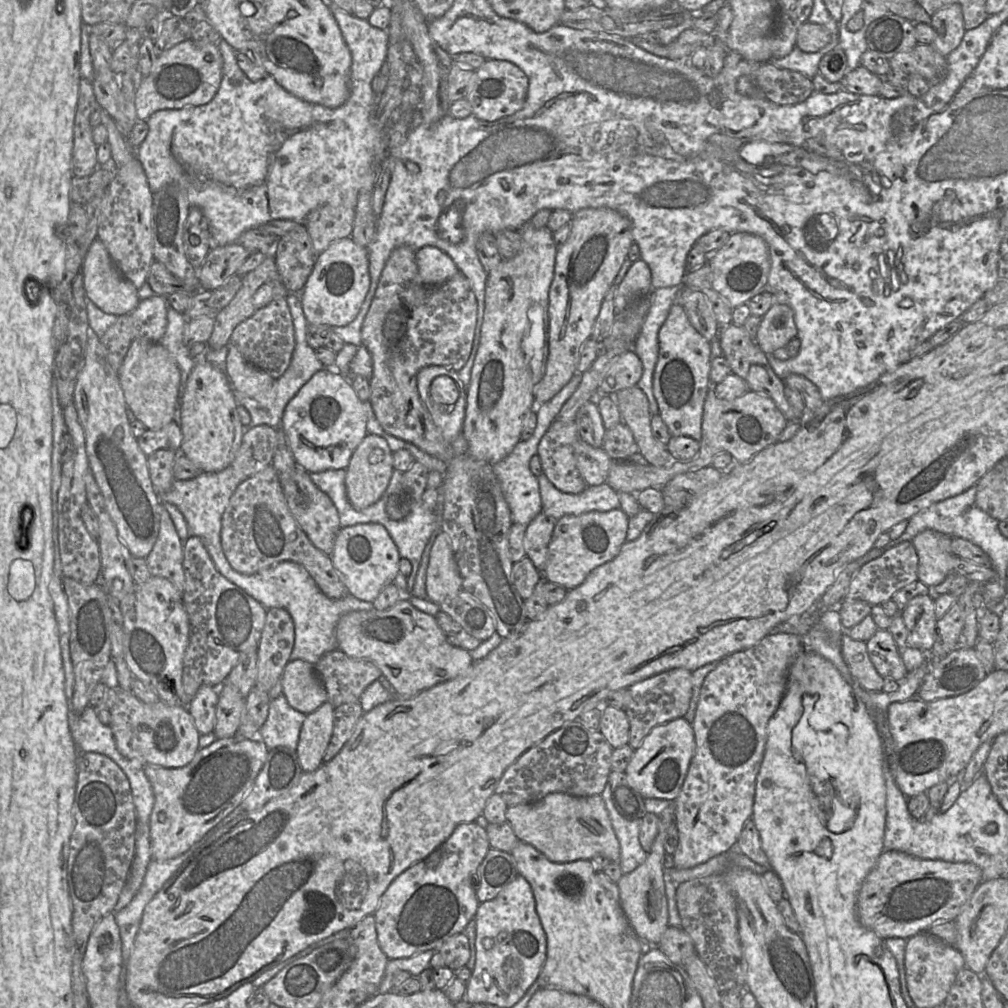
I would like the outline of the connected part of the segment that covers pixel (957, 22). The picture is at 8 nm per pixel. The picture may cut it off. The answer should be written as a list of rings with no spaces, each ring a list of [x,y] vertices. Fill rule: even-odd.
[[[952,4],[936,11],[931,16],[931,26],[935,30],[935,38],[931,44],[944,57],[959,46],[967,31],[959,4]]]

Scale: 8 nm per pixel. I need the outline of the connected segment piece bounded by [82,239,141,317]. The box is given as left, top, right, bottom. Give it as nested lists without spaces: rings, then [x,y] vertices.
[[[98,239],[92,243],[84,257],[82,274],[87,298],[107,314],[118,317],[130,314],[141,301],[138,289],[121,275],[106,247]]]

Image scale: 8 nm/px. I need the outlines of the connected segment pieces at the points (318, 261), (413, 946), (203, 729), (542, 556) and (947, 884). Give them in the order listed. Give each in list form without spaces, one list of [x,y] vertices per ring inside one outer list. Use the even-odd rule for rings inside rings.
[[[350,237],[340,239],[316,255],[313,269],[300,293],[300,302],[308,325],[326,325],[329,327],[346,326],[352,322],[370,288],[368,250],[357,245]]]
[[[481,820],[458,825],[438,848],[391,882],[373,914],[378,943],[388,959],[408,958],[426,950],[435,950],[450,937],[462,933],[474,918],[481,903],[476,896],[474,875],[490,850],[485,825]]]
[[[202,686],[186,706],[200,734],[213,733],[218,700],[219,694],[217,688]]]
[[[541,511],[528,524],[525,531],[524,548],[526,556],[542,573],[546,565],[548,546],[556,521],[555,518],[547,516]]]
[[[884,850],[861,886],[857,898],[857,916],[864,927],[872,930],[883,941],[887,938],[907,941],[920,933],[928,933],[936,923],[955,921],[981,881],[982,870],[973,863],[921,859],[896,850]]]

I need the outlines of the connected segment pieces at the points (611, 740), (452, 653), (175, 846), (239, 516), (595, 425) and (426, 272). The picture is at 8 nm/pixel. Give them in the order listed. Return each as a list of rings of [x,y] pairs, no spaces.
[[[609,704],[603,706],[599,731],[613,749],[627,745],[630,724],[626,712]]]
[[[401,599],[386,610],[350,611],[341,616],[336,629],[337,646],[347,656],[368,660],[375,664],[393,686],[397,697],[410,698],[435,685],[465,673],[475,662],[470,651],[451,644],[441,630],[435,616],[415,608],[407,599]]]
[[[239,729],[233,736],[218,738],[200,748],[187,765],[165,768],[145,765],[155,797],[150,815],[150,843],[153,859],[168,860],[202,842],[218,823],[238,809],[252,788],[268,751],[260,731]]]
[[[267,466],[238,485],[222,516],[221,544],[230,565],[239,573],[252,575],[274,565],[292,561],[302,565],[315,580],[319,589],[330,599],[341,599],[347,589],[339,572],[335,569],[330,554],[316,548],[290,513],[282,486],[275,469]]]
[[[589,400],[579,408],[575,424],[581,440],[593,447],[601,447],[606,429],[596,401]]]
[[[437,247],[419,248],[415,257],[419,277],[427,286],[441,285],[458,272],[451,257]]]

